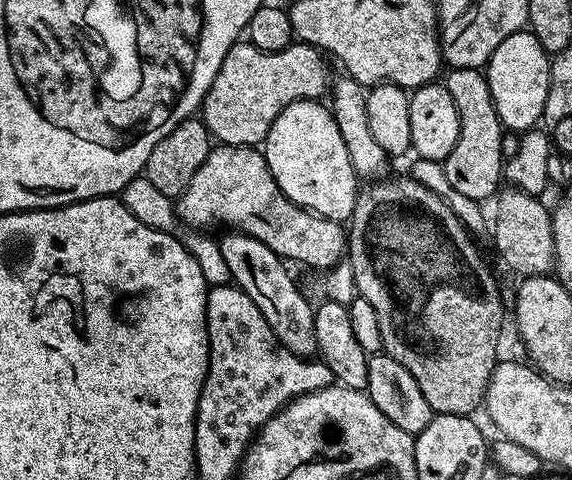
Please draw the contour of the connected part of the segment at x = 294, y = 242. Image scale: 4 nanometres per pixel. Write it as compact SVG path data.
M214 144L203 167L195 171L195 179L191 179L189 186L176 198L176 212L182 226L202 231L209 229L209 213L205 210L209 197L217 201L225 197L226 207L233 209L229 217L230 230L251 235L251 239L259 239L259 243L267 243L267 247L271 247L275 255L284 257L286 262L302 261L307 268L317 269L313 271L332 271L342 264L346 256L346 226L311 213L287 199L279 183L275 183L271 167L267 167L267 159L260 148Z

